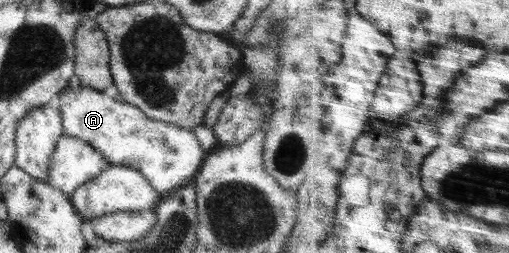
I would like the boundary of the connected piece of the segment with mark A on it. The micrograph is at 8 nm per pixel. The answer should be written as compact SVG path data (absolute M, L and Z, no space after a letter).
M84 85L68 89L66 86L54 103L60 112L64 135L93 146L110 163L142 172L159 196L165 197L191 182L200 170L206 152L192 131L148 118L136 106L118 102L104 91Z

